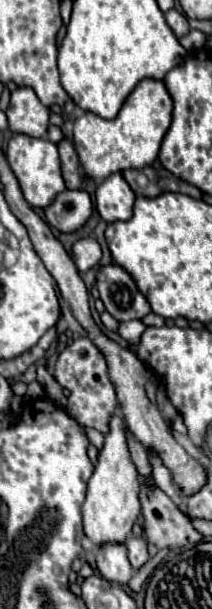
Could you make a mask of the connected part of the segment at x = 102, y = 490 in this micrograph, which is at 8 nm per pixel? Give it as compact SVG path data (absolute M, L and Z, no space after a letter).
M113 413L109 419L109 431L105 433L105 443L99 449L97 465L87 485L87 499L83 503L83 527L85 535L101 545L101 543L123 543L131 535L133 523L141 515L139 503L139 475L135 463L129 455L127 445L127 425L119 413Z

